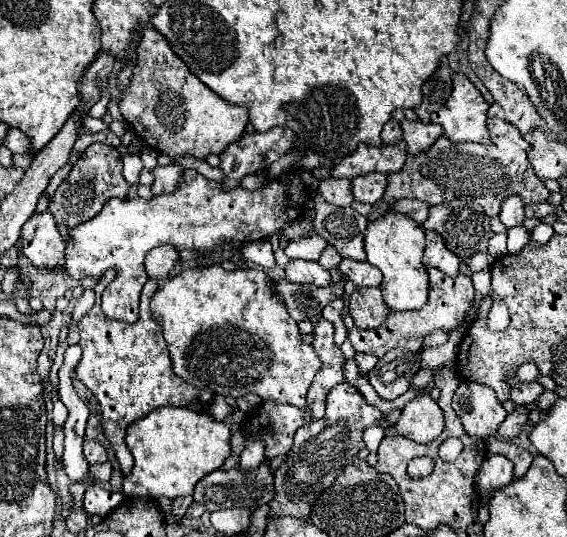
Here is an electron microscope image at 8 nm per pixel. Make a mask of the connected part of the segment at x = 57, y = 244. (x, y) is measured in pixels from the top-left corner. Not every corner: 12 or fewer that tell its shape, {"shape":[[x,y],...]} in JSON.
{"shape":[[49,211],[21,231],[23,253],[39,269],[65,271],[65,241]]}

